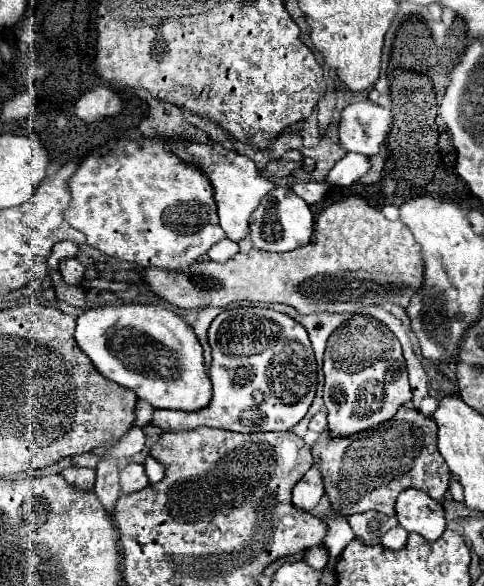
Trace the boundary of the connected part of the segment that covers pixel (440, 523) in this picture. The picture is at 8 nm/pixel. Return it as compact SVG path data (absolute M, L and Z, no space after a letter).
M406 489L398 495L396 519L408 533L420 533L426 541L436 541L446 531L442 503L418 489Z

